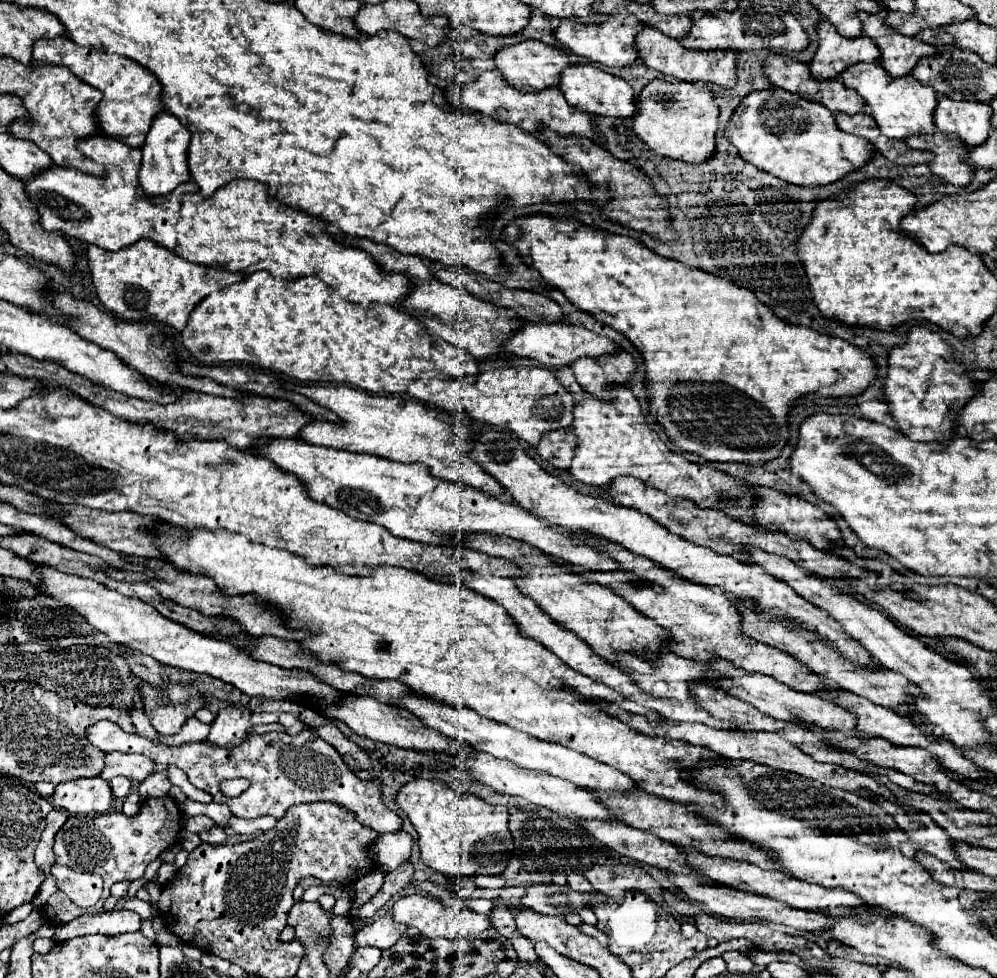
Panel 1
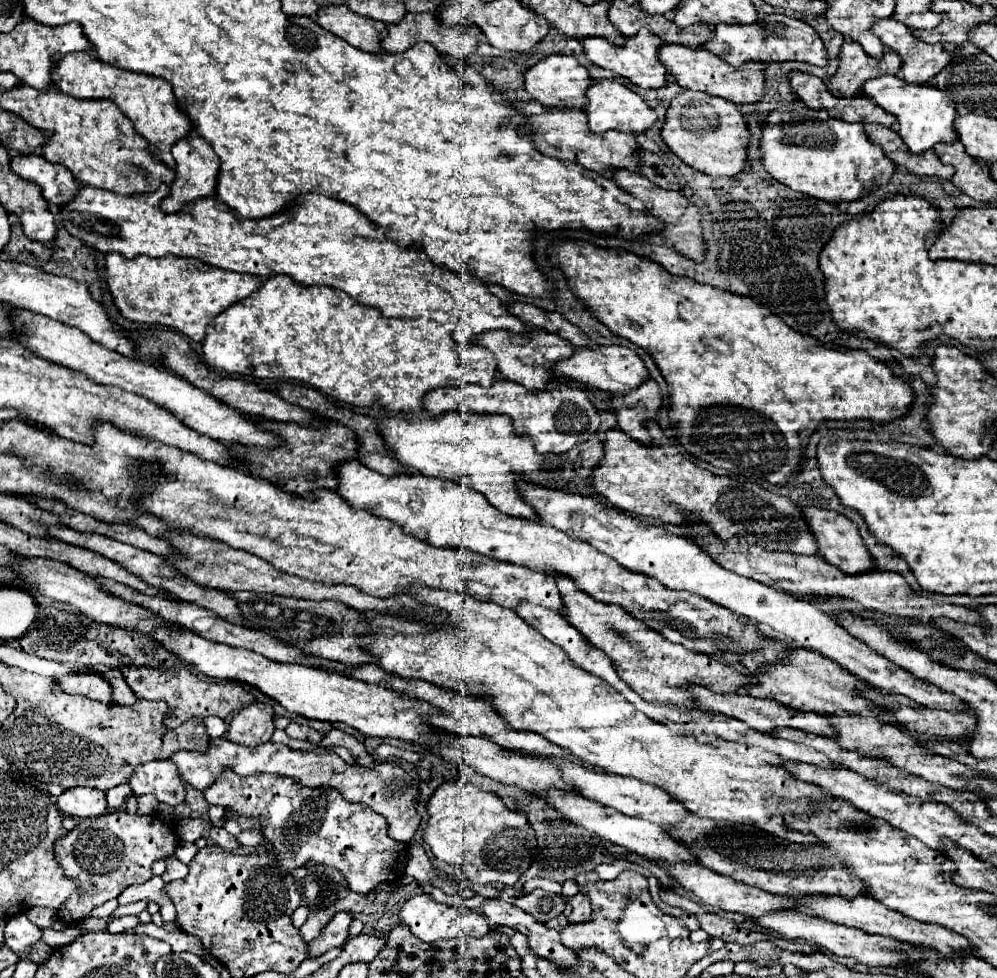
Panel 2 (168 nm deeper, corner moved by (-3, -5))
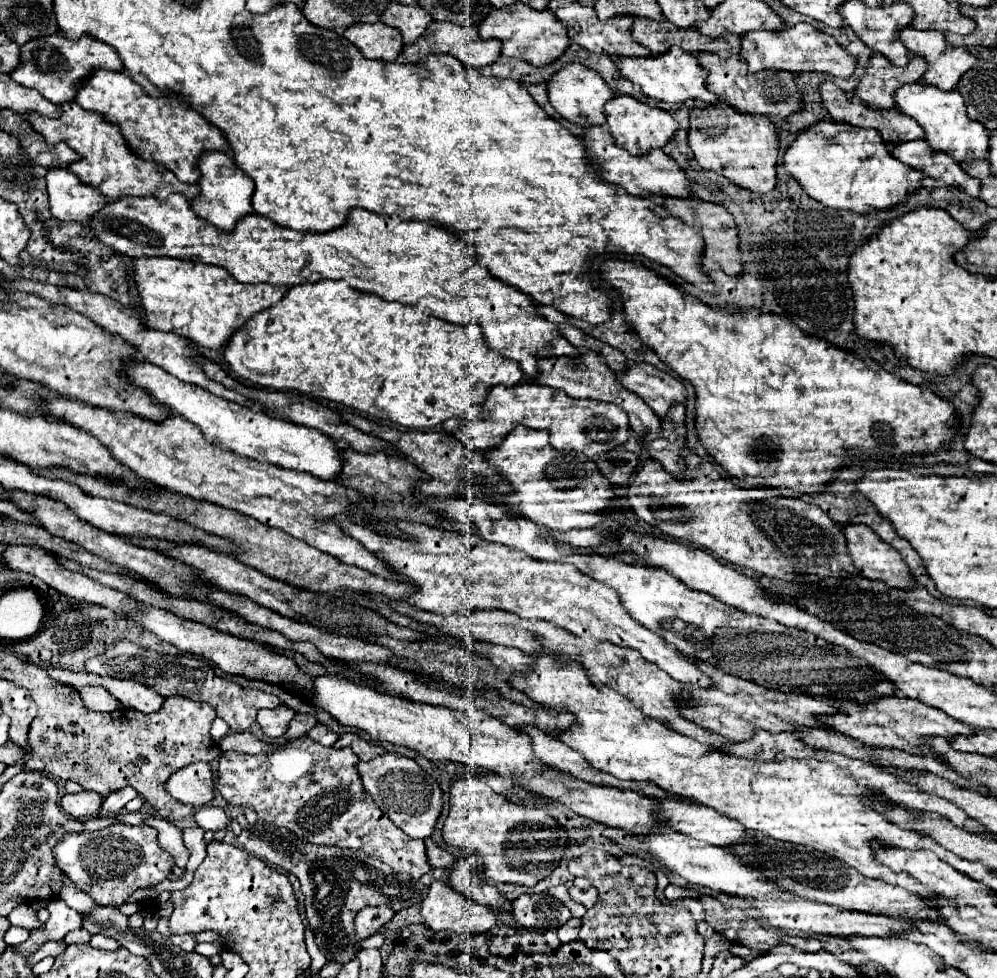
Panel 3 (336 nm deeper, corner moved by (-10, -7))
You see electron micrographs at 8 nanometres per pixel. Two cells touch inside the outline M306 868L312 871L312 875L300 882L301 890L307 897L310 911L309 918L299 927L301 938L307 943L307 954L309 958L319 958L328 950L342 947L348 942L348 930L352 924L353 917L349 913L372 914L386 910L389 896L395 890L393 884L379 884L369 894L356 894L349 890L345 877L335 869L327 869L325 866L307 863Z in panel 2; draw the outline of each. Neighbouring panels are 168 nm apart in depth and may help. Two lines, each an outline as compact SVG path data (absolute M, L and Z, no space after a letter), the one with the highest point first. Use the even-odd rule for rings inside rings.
M307 863L306 868L312 871L312 875L300 882L301 890L304 896L307 897L309 904L308 910L310 911L309 918L299 927L299 934L305 943L312 942L315 937L319 937L322 933L322 928L326 926L332 916L339 911L351 911L355 913L372 914L371 912L380 912L386 910L386 904L389 896L395 890L393 884L383 883L379 884L374 891L369 894L362 895L356 894L349 890L345 877L335 869L327 869L325 866L318 864Z
M339 911L332 916L326 926L322 928L319 937L307 943L307 954L309 958L319 958L328 950L342 947L348 942L348 930L352 924L353 917L350 911Z

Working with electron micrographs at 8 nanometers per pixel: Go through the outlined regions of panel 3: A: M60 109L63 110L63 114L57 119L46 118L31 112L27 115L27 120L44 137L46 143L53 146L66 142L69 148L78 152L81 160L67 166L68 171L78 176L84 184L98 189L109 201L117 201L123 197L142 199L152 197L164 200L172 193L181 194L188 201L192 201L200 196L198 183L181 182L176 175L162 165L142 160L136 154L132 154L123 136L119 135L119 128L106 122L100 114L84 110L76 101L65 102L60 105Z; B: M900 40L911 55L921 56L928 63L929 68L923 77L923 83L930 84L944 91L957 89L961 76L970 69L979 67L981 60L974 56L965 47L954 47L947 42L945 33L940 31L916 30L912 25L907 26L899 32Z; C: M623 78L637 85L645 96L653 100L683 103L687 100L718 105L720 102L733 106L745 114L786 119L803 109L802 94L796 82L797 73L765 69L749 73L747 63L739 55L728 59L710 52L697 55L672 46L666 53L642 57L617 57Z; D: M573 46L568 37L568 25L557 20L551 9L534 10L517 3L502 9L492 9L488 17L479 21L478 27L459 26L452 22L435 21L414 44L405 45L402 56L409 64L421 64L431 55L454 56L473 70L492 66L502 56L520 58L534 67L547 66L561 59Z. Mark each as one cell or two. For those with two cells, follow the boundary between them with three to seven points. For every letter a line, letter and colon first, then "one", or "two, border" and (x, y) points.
A: one
B: one
C: two, border (697, 55), (698, 62), (706, 72), (706, 86), (720, 101)
D: two, border (477, 27), (478, 34), (483, 39), (496, 38), (500, 42), (501, 54)

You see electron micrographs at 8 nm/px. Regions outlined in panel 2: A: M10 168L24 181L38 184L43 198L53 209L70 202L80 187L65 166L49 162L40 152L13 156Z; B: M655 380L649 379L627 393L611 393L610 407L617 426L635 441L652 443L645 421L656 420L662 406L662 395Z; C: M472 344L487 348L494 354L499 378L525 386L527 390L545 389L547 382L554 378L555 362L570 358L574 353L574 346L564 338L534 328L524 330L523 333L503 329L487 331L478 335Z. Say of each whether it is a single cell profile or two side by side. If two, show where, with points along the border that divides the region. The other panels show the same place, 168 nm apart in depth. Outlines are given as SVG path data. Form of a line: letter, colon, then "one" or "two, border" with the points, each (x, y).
A: one
B: one
C: one

